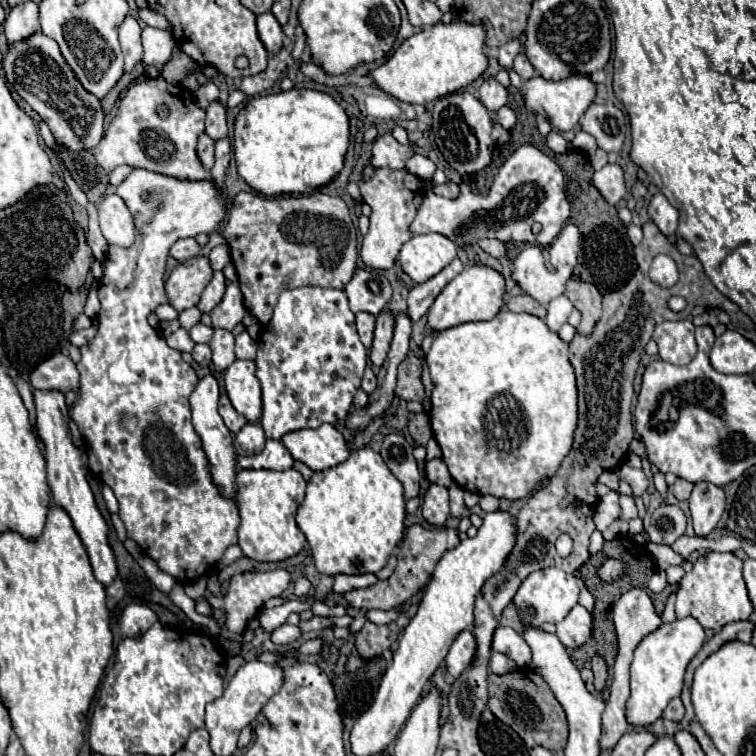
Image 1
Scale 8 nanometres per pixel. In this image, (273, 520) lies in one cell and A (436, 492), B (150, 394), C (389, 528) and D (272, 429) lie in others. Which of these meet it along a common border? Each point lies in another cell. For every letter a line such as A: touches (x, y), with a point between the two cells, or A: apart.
A: apart
B: touches (239, 520)
C: touches (296, 520)
D: apart

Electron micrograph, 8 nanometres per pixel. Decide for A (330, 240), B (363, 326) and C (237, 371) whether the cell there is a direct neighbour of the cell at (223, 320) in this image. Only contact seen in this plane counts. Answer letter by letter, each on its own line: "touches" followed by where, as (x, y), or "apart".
A: touches (242, 296)
B: apart
C: apart

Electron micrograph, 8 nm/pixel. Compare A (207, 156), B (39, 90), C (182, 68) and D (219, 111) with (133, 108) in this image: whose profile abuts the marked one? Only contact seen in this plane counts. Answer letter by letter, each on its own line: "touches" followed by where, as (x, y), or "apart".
A: touches (198, 154)
B: touches (102, 134)
C: touches (168, 81)
D: touches (204, 121)

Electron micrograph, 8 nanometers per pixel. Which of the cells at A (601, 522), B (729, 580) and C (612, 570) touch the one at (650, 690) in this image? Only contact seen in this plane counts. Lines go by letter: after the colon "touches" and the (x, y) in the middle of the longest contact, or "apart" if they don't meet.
A: apart
B: touches (695, 618)
C: apart

